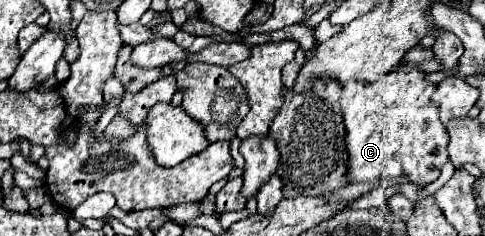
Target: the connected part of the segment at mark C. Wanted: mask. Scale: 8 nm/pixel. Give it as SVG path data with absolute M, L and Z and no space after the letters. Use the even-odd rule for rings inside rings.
M400 64L396 70L380 76L376 82L362 84L360 80L348 80L340 96L340 106L346 124L346 148L348 148L348 182L378 180L378 178L400 178L406 176L420 188L428 186L440 176L442 166L448 162L448 136L446 128L438 118L438 104L434 104L432 94L436 84L426 80L426 72L416 64Z

